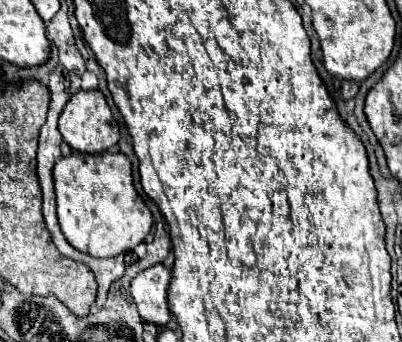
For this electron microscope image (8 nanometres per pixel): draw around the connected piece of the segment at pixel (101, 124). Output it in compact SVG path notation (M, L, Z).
M79 91L73 95L59 115L59 131L63 141L67 141L71 149L79 153L101 153L115 147L119 141L119 125L113 123L113 113L101 91Z

